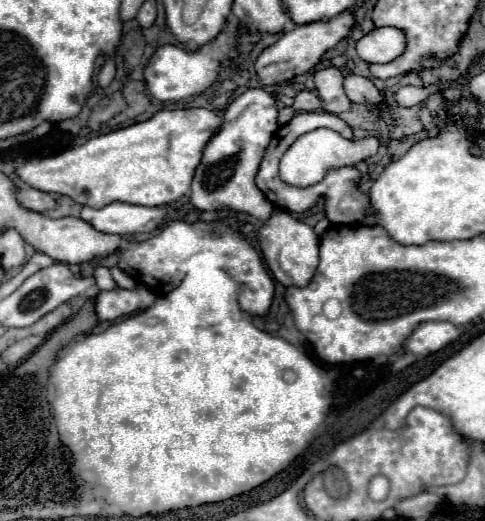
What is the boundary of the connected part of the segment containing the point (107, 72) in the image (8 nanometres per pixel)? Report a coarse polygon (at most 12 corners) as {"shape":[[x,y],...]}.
{"shape":[[106,59],[100,75],[100,87],[114,79],[114,59]]}

